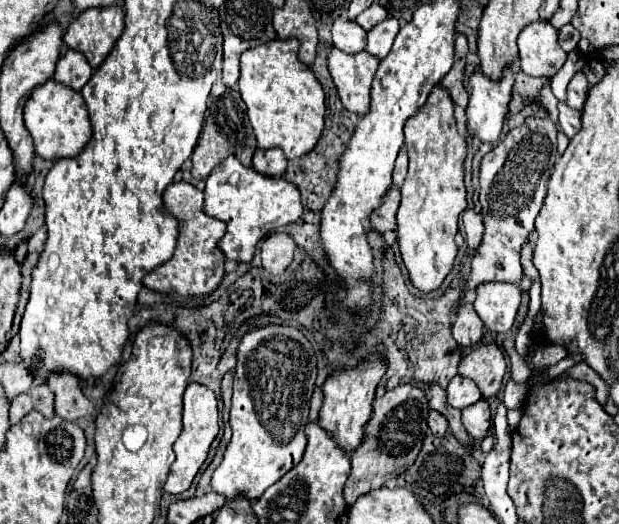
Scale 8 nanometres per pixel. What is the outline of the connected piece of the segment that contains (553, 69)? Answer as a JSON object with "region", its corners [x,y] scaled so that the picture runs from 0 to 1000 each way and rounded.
{"region":[[[856,44],[837,67],[837,97],[840,97],[840,132],[859,147],[895,147],[914,116],[911,94],[901,86],[901,59],[889,44]]]}

